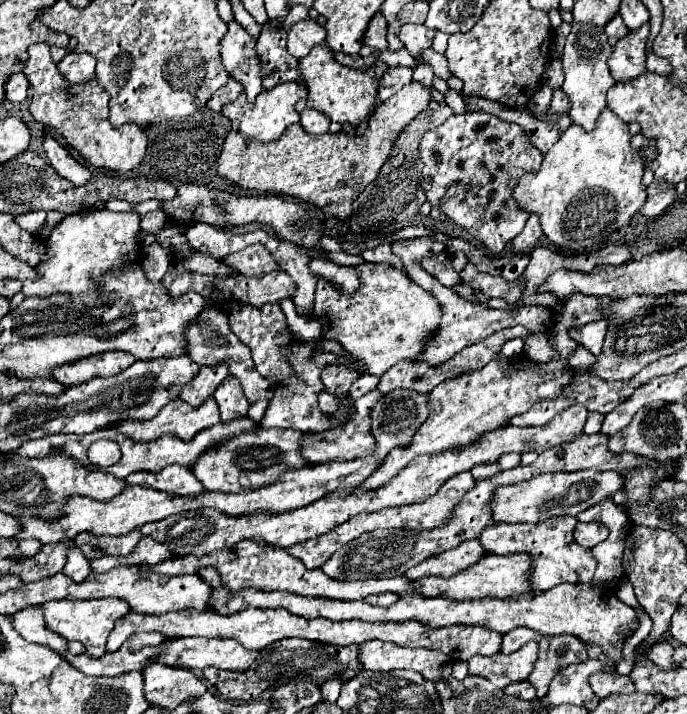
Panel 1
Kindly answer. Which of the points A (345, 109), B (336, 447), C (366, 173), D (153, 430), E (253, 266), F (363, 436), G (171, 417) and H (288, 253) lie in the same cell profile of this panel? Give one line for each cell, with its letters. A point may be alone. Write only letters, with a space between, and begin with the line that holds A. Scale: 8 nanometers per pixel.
A
B F
C
D G
E
H

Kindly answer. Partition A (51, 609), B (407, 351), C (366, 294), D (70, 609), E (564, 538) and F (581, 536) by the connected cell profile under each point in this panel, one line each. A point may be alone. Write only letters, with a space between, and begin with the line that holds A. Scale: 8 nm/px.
A D
B C
E
F

